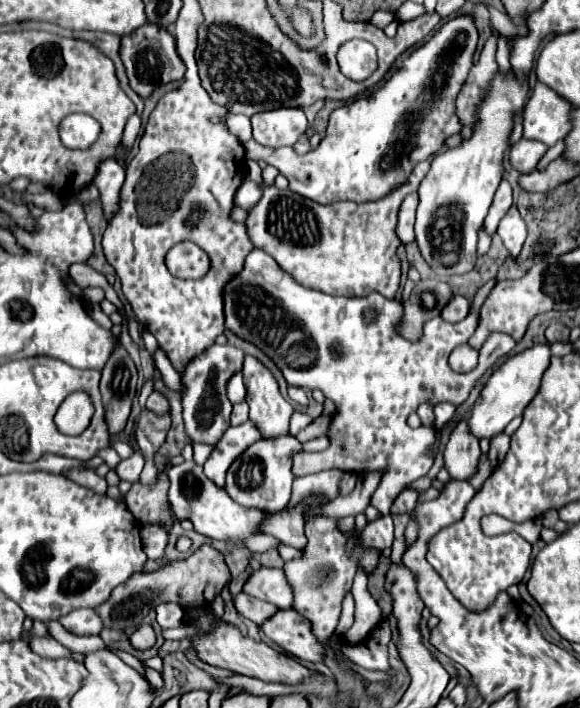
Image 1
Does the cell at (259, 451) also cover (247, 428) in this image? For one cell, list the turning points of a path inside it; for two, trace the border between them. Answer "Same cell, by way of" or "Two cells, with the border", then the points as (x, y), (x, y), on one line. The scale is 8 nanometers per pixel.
Two cells, with the border (225, 488), (227, 471), (235, 462), (235, 459), (237, 459), (239, 455), (242, 455), (253, 443), (255, 443), (255, 441), (258, 441), (261, 438)

